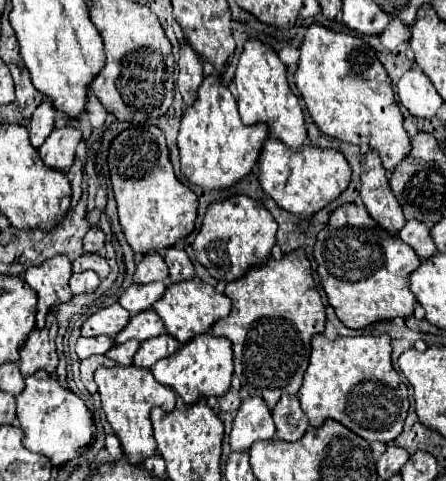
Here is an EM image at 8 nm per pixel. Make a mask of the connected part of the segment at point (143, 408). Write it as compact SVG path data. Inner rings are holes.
M135 365L127 367L101 367L95 371L95 383L99 387L101 405L107 415L107 421L111 423L115 435L121 441L123 453L129 457L131 463L141 463L149 455L155 453L155 441L153 441L153 427L149 421L149 413L155 405L163 407L165 411L171 411L175 407L175 393L167 385L161 385L155 381L151 369L137 369Z

